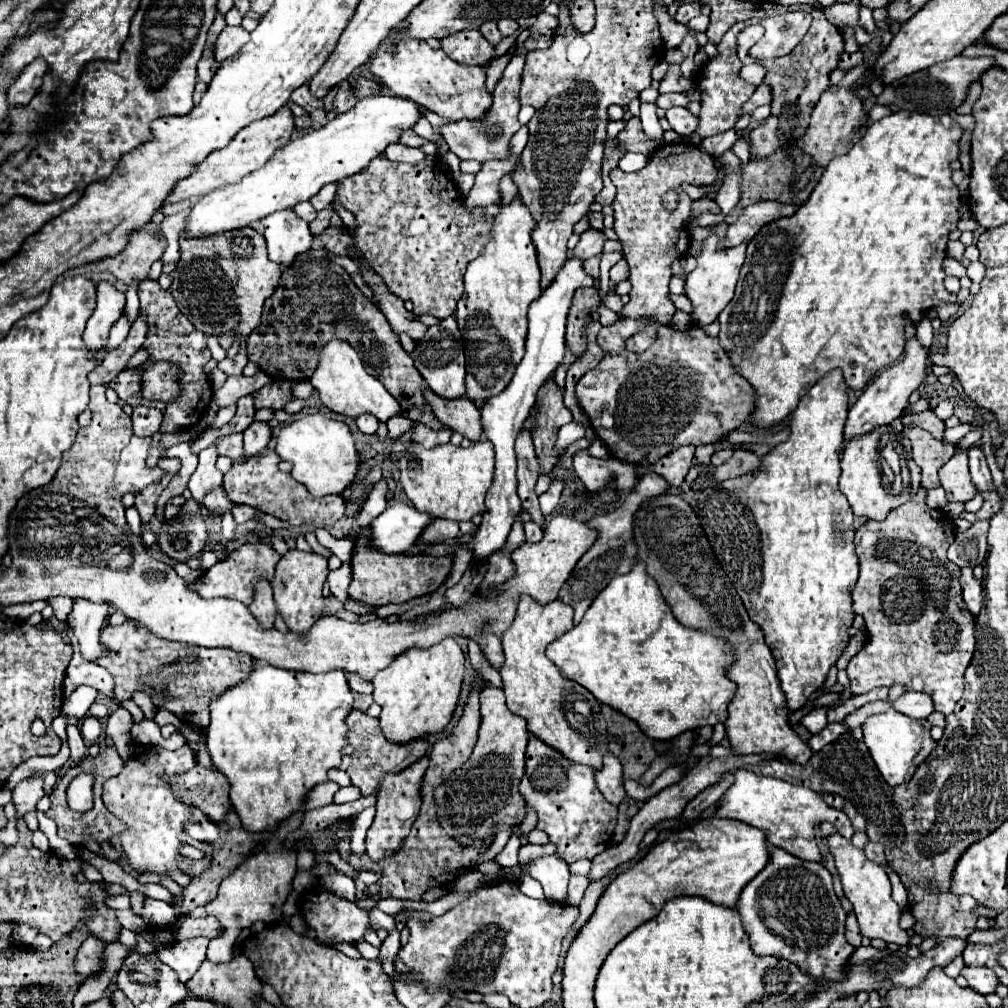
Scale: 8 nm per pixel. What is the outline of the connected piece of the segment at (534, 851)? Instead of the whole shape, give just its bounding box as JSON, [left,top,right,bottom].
[519,843,555,867]

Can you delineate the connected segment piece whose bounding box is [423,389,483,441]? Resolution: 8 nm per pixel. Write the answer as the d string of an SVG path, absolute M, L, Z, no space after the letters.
M425 389L423 397L445 427L459 431L463 437L469 437L471 441L479 441L479 437L483 433L481 431L481 413L473 401L469 401L467 397L445 399L445 397L435 395L431 389Z

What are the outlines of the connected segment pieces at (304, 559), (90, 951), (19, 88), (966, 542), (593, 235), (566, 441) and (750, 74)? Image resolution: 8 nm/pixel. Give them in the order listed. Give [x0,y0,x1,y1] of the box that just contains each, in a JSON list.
[[271,549,329,631],[75,937,103,979],[9,59,45,103],[947,519,989,569],[573,229,605,261],[555,421,583,455],[739,63,765,85]]

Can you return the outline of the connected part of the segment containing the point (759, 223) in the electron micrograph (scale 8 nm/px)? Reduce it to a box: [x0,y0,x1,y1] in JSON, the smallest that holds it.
[721,201,797,247]

